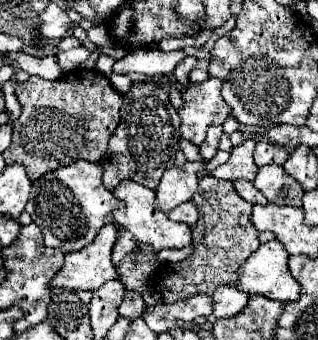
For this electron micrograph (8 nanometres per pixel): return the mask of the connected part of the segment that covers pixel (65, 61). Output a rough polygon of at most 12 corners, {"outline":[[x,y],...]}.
{"outline":[[79,46],[73,50],[55,54],[63,74],[75,70],[85,62],[87,48]]}

